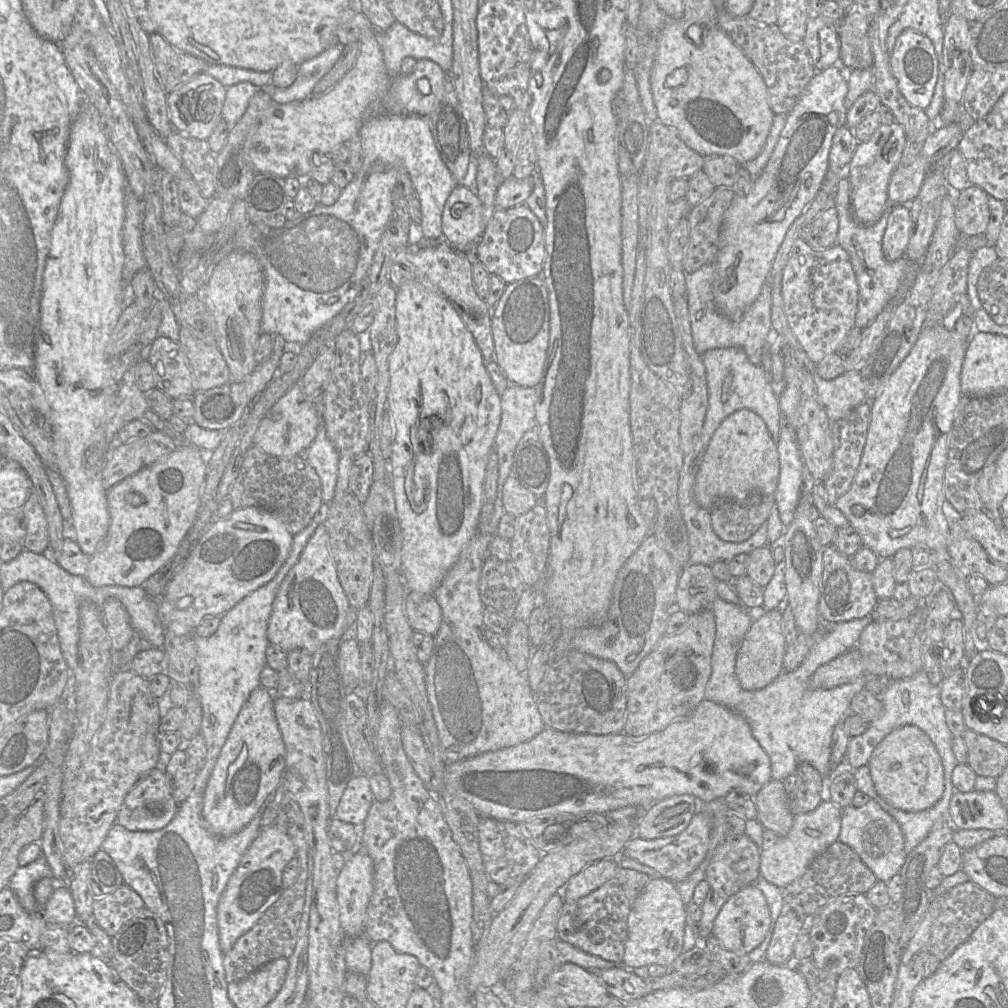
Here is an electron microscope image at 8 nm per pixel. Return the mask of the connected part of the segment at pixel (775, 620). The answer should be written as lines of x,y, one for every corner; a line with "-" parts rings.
780,608
766,611
760,618
753,620
736,657
735,673
741,687
748,691
754,691
771,684
783,672
786,646

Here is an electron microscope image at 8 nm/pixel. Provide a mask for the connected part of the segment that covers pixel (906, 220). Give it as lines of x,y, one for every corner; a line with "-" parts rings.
892,205
882,240
882,252
887,261
905,257
910,240
911,214
909,205

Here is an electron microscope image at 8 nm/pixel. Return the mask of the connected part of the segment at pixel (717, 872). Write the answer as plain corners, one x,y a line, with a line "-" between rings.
742,834
734,837
725,837
715,850
707,869
706,880
709,891
701,905
702,918
698,922
698,935
704,941
712,935
714,921
727,900
742,888
754,884
760,875
760,849
748,837

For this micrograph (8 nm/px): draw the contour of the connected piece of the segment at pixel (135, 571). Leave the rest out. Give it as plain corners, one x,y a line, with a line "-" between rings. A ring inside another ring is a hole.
190,444
178,446
157,463
143,468
109,489
107,492
110,516
108,532
90,557
85,575
92,586
143,586
146,580
177,552
180,543
195,521
200,506
200,488
205,479
208,461
212,457
208,451
200,450
-
130,492
140,493
144,499
143,503
133,506
129,501
127,502

